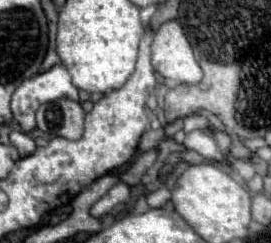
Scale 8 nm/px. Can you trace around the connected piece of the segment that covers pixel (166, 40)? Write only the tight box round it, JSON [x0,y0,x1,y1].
[151,20,203,84]

